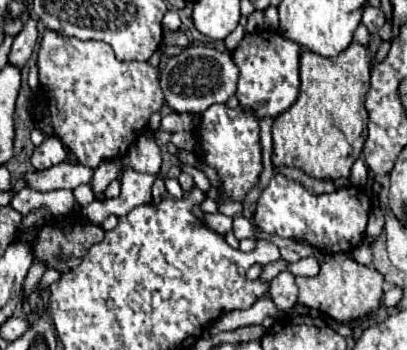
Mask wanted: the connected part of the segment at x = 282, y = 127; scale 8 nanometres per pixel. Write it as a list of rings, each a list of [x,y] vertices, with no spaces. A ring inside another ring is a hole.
[[[352,42],[336,58],[324,58],[310,50],[300,58],[300,96],[272,126],[272,164],[296,166],[312,178],[336,180],[348,178],[352,164],[358,160],[364,140],[368,112],[364,98],[370,88],[370,52]]]

